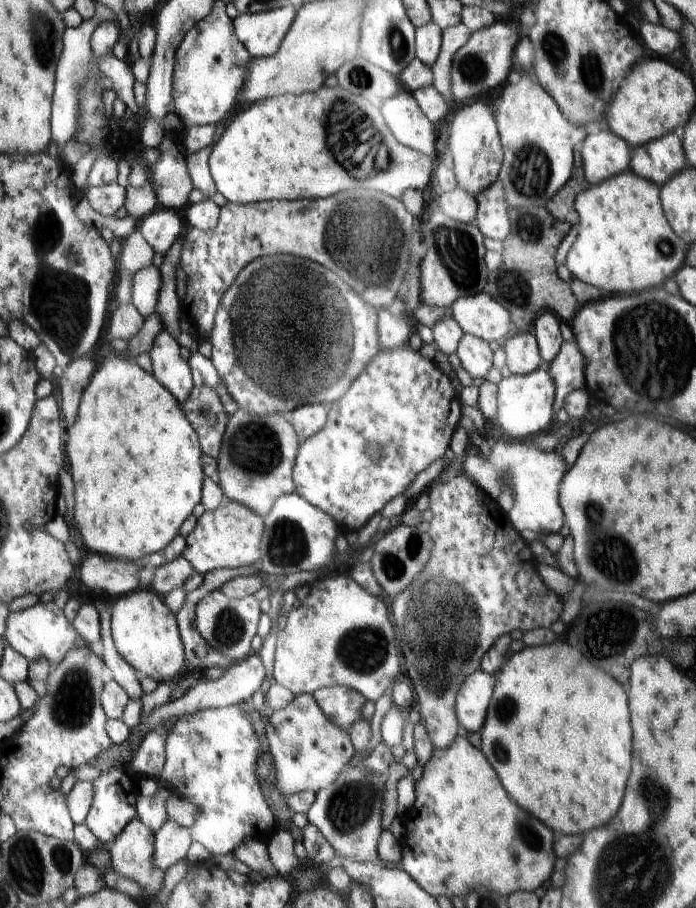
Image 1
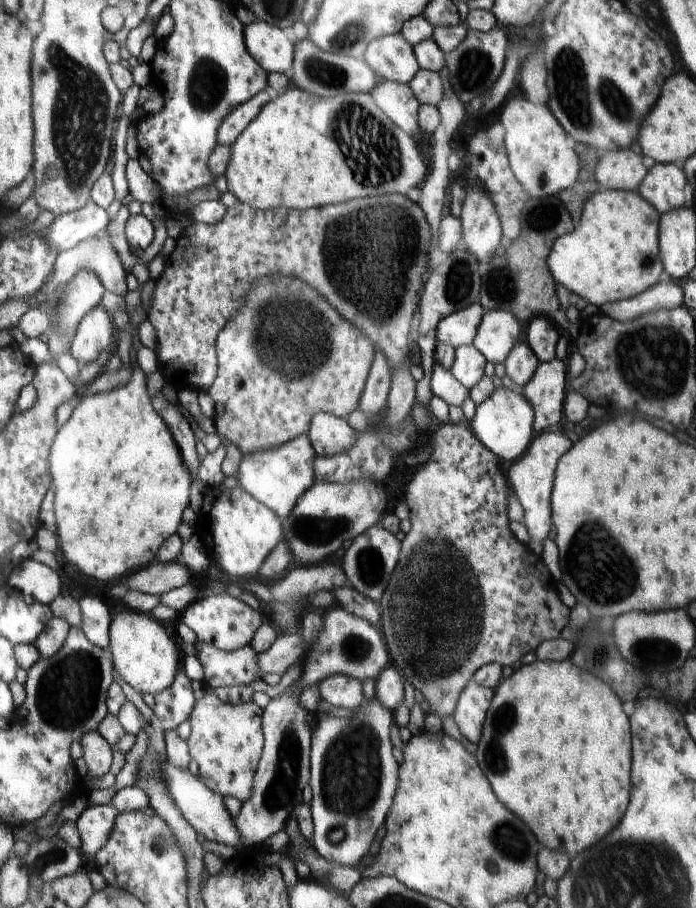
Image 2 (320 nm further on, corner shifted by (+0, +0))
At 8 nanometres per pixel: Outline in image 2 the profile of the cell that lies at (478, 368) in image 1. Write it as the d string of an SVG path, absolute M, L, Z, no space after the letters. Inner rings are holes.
M473 344L459 346L455 350L454 362L449 371L464 388L470 390L485 375L484 367L486 363L485 356L482 356L482 353L478 352Z

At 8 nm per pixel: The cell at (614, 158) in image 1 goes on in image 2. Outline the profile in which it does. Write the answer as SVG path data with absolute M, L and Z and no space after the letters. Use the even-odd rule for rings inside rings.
M630 148L602 152L595 168L601 190L638 191L648 174L642 158Z

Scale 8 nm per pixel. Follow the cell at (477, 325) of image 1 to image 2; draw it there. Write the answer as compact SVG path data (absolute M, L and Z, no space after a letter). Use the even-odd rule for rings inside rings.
M486 311L478 325L473 345L487 361L504 363L519 342L520 326L510 311Z

